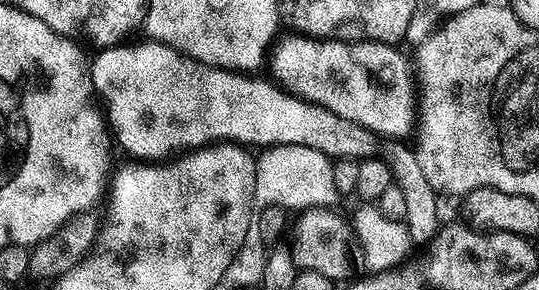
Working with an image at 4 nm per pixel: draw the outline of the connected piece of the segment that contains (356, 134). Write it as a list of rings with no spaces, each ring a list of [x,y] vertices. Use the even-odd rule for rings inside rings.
[[[146,39],[145,44],[129,43],[133,42],[122,42],[112,48],[100,49],[96,53],[98,56],[92,57],[91,75],[94,93],[103,105],[103,115],[115,137],[116,147],[118,144],[123,151],[130,152],[133,155],[130,157],[141,162],[157,162],[170,154],[180,153],[182,150],[204,148],[214,142],[232,142],[242,146],[294,144],[295,146],[311,147],[312,150],[321,151],[330,158],[357,160],[359,156],[357,148],[361,148],[360,155],[362,157],[369,158],[376,153],[391,170],[393,183],[399,186],[399,190],[403,190],[403,198],[407,205],[404,221],[409,231],[410,241],[414,245],[425,246],[437,233],[439,193],[427,182],[427,177],[423,175],[423,166],[419,166],[416,151],[410,145],[408,148],[404,139],[379,136],[376,132],[367,130],[367,126],[359,126],[359,122],[339,118],[323,106],[292,96],[290,92],[268,79],[266,79],[267,81],[253,80],[257,78],[249,74],[231,72],[228,68],[216,68],[210,64],[204,64],[195,58],[184,56],[183,53],[171,46],[160,44],[158,40]],[[269,99],[278,100],[281,104],[290,104],[293,108],[274,114],[273,120],[281,128],[253,128],[253,123],[265,112],[265,100]]]

